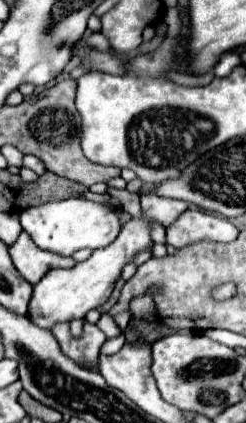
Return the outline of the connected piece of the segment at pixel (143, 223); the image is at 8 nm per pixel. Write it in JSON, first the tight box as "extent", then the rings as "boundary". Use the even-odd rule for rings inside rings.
{"extent":[29,195,187,329],"boundary":[[[141,195],[141,217],[133,217],[125,231],[117,235],[117,239],[103,249],[95,249],[91,257],[83,263],[73,265],[71,269],[51,269],[45,273],[45,277],[35,285],[33,297],[29,303],[29,313],[31,321],[43,329],[51,329],[55,323],[61,321],[73,321],[73,319],[83,319],[89,309],[101,307],[113,293],[113,287],[117,279],[121,277],[123,267],[139,253],[151,251],[153,249],[153,239],[151,239],[151,223],[159,223],[161,227],[171,227],[175,219],[187,209],[185,201],[177,199],[163,199],[157,195]]]}

